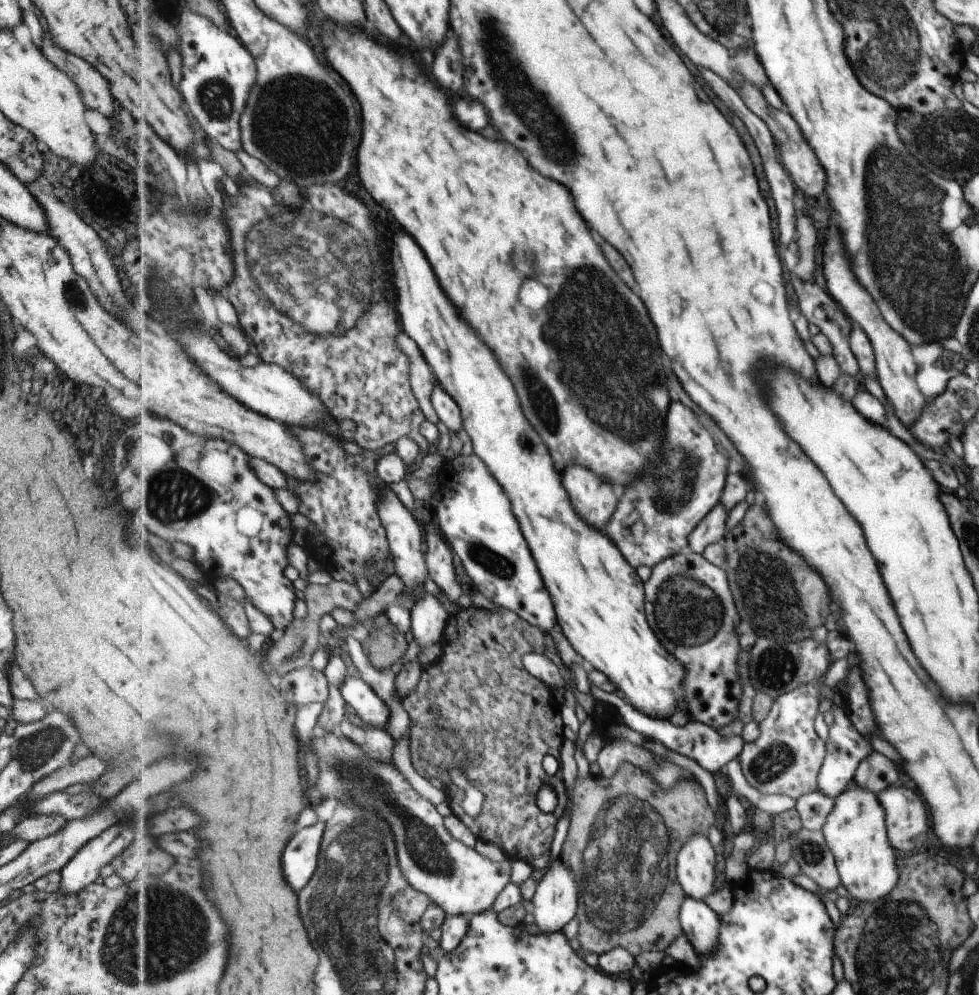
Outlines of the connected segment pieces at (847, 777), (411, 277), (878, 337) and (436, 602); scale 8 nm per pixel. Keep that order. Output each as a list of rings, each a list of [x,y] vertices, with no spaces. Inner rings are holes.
[[[833,705],[832,708],[833,723],[828,728],[828,733],[825,739],[825,760],[820,766],[819,773],[816,776],[816,790],[833,798],[840,794],[842,790],[848,787],[848,784],[853,781],[854,772],[862,758],[865,758],[871,750],[869,744],[856,730],[847,718],[844,710]]]
[[[393,226],[393,236],[389,242],[389,256],[393,264],[393,290],[397,296],[397,310],[401,314],[402,329],[413,340],[417,341],[424,357],[436,373],[441,386],[457,400],[463,410],[465,428],[475,444],[475,454],[485,460],[493,476],[509,490],[509,498],[513,502],[513,512],[521,518],[521,528],[525,530],[525,538],[529,538],[529,546],[533,546],[533,554],[537,554],[537,562],[541,562],[541,574],[545,574],[545,586],[553,594],[557,602],[558,624],[563,626],[566,637],[573,643],[577,652],[591,662],[597,670],[605,672],[617,686],[619,692],[641,712],[658,719],[668,719],[674,712],[685,711],[689,714],[682,682],[686,670],[675,660],[655,632],[649,626],[645,614],[645,584],[639,578],[637,570],[625,560],[621,550],[613,546],[607,534],[587,524],[573,508],[571,498],[563,486],[561,474],[555,468],[551,452],[533,424],[525,418],[517,390],[511,378],[499,364],[497,354],[481,340],[481,336],[469,328],[469,324],[461,318],[457,306],[445,294],[439,276],[435,274],[431,262],[427,260],[421,246],[407,232]]]
[[[839,234],[827,236],[827,240],[825,240],[825,246],[823,246],[823,276],[825,276],[827,290],[829,290],[829,294],[833,294],[839,308],[848,317],[851,324],[859,327],[867,335],[874,354],[879,386],[882,388],[885,398],[891,402],[898,420],[903,426],[909,426],[918,417],[920,410],[923,409],[923,402],[926,402],[921,396],[921,390],[917,390],[918,386],[915,384],[915,368],[917,366],[911,358],[909,342],[905,340],[902,334],[897,334],[893,328],[889,328],[885,324],[875,302],[871,300],[871,296],[857,282],[857,278],[851,270],[849,256],[841,246]]]
[[[425,593],[411,612],[413,640],[418,642],[420,651],[443,642],[444,630],[451,614],[438,596]]]

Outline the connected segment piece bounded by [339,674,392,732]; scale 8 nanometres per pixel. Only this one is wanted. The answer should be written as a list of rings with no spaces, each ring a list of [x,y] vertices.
[[[357,674],[355,677],[346,675],[339,690],[347,705],[358,713],[363,723],[387,732],[392,717],[390,706],[367,681]]]

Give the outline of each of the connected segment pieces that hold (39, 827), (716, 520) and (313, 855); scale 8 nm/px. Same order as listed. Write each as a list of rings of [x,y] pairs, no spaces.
[[[58,814],[27,815],[21,819],[9,833],[15,839],[23,839],[28,843],[38,841],[64,827],[65,820]]]
[[[721,503],[697,526],[690,537],[689,547],[697,554],[703,555],[708,546],[723,543],[728,533],[727,520],[729,520],[728,508]]]
[[[319,819],[313,826],[297,832],[291,838],[291,842],[287,844],[287,848],[283,850],[283,858],[281,858],[283,860],[283,876],[295,892],[303,890],[309,884],[309,880],[313,878],[313,874],[317,872],[325,829],[326,821]]]

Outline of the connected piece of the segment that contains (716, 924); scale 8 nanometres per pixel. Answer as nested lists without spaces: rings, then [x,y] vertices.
[[[686,896],[681,922],[688,942],[697,956],[715,957],[720,952],[722,916],[703,901]]]

